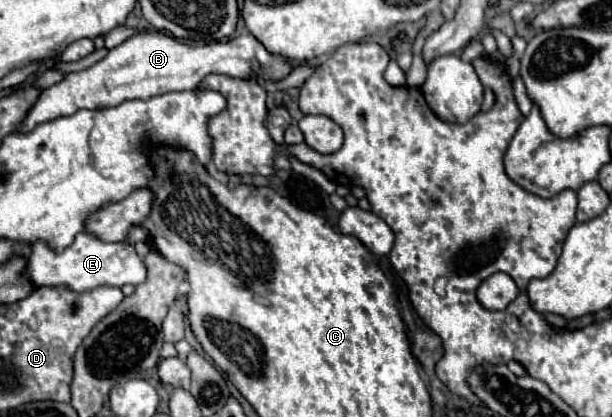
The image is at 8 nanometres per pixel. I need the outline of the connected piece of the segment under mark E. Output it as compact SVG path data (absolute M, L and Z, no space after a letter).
M83 231L83 233L77 233L75 241L67 249L63 249L63 253L55 253L45 241L37 241L33 245L33 253L29 257L25 277L29 277L37 287L65 285L77 293L83 293L99 285L113 285L113 287L123 287L127 283L139 285L147 279L147 269L131 243L123 243L123 241L109 243Z

